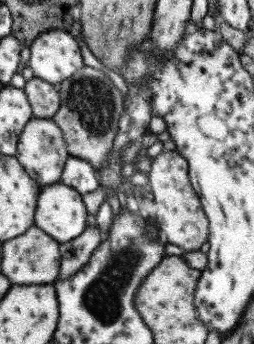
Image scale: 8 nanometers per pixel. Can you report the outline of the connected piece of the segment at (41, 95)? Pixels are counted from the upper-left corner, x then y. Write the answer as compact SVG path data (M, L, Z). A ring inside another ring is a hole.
M32 78L26 81L23 90L26 92L34 117L53 118L60 109L61 97L57 85L39 78Z

